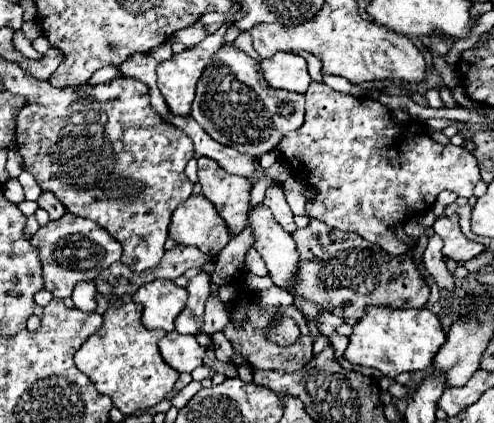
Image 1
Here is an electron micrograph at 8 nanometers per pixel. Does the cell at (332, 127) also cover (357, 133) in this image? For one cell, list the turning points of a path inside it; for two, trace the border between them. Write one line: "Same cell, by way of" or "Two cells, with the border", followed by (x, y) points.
Same cell, by way of (345, 135)

